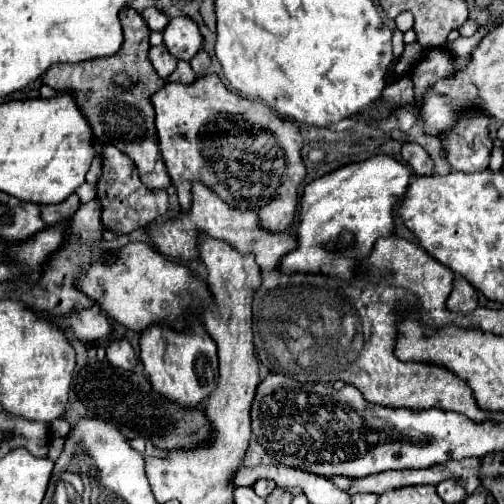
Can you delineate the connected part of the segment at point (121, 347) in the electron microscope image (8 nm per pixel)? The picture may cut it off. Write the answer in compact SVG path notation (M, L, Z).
M126 338L120 340L110 340L108 348L106 348L106 360L122 370L134 370L138 366L138 358L134 348L130 346L130 342Z

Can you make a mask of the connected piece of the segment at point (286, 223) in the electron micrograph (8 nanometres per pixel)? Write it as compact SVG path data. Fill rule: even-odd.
M216 74L198 76L194 84L166 82L166 86L152 94L152 104L156 110L156 130L162 158L172 184L176 186L182 212L192 208L192 182L200 182L216 196L220 196L228 206L256 212L260 226L266 232L286 232L292 226L298 194L302 192L302 182L306 176L306 168L300 156L302 138L296 124L280 120L276 112L258 100L246 100L230 92Z

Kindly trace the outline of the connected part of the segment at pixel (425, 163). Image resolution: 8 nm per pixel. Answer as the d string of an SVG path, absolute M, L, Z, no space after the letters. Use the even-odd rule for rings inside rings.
M404 144L404 146L402 146L402 158L404 158L404 162L406 162L418 176L422 176L422 174L432 174L432 172L434 172L434 162L432 162L432 158L430 158L428 152L426 152L422 146L418 146L418 144Z

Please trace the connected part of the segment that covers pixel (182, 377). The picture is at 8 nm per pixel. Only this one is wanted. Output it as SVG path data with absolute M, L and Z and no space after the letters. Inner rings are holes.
M202 324L192 332L172 332L170 328L150 328L140 336L140 360L152 390L180 408L196 408L218 386L218 356L216 342L208 336Z

